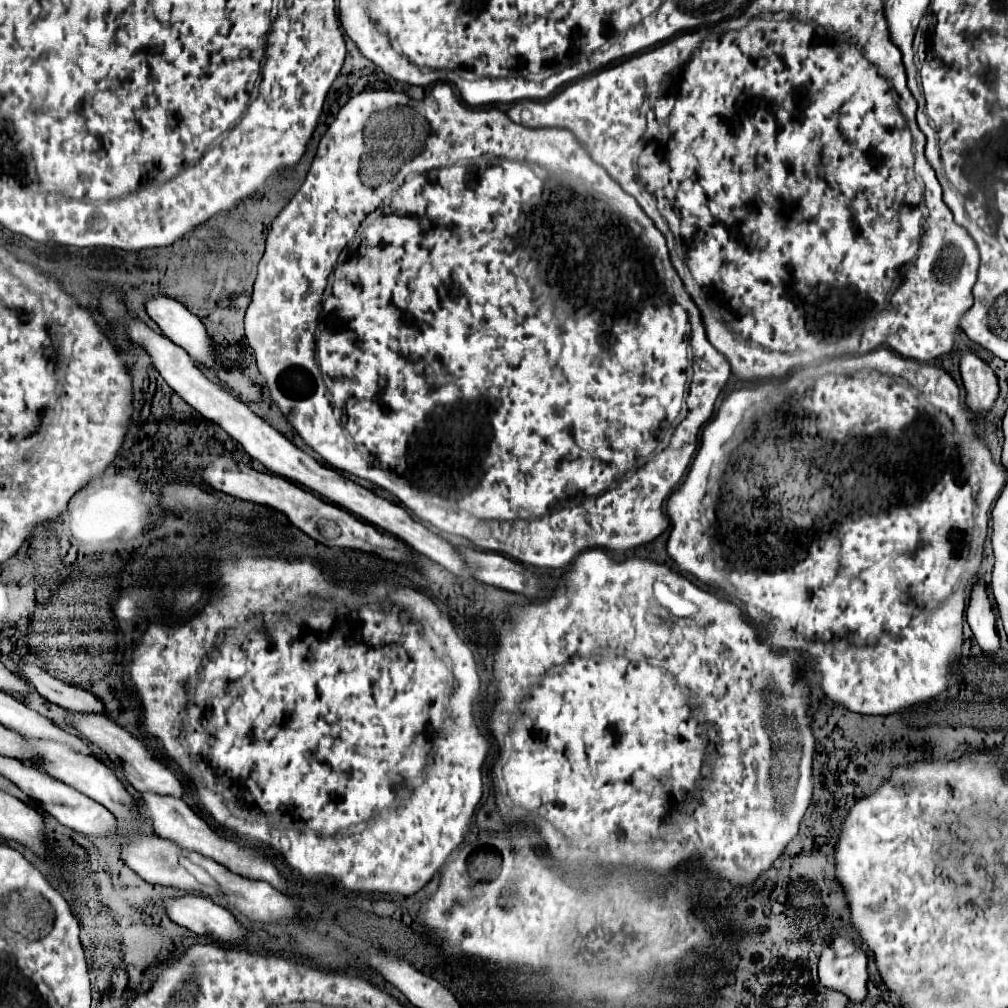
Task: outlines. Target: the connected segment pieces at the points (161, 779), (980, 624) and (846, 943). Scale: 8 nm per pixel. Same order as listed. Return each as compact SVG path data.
M64 709L68 717L68 725L78 731L78 735L90 743L94 753L102 755L112 763L116 769L124 771L124 779L136 789L136 791L158 791L162 795L172 795L172 797L182 797L182 785L176 779L176 775L164 767L152 751L146 749L144 743L140 743L134 735L130 735L126 729L118 727L114 721L110 721L104 713L84 713L84 711L72 711Z
M984 583L974 585L972 589L972 599L966 611L968 625L980 645L980 649L986 655L994 655L1000 651L1000 639L996 633L996 619L992 611L992 603L988 599L988 591Z
M836 935L832 941L824 941L824 951L818 961L818 975L824 987L842 991L852 1001L866 997L868 981L868 957L854 943L852 935Z

